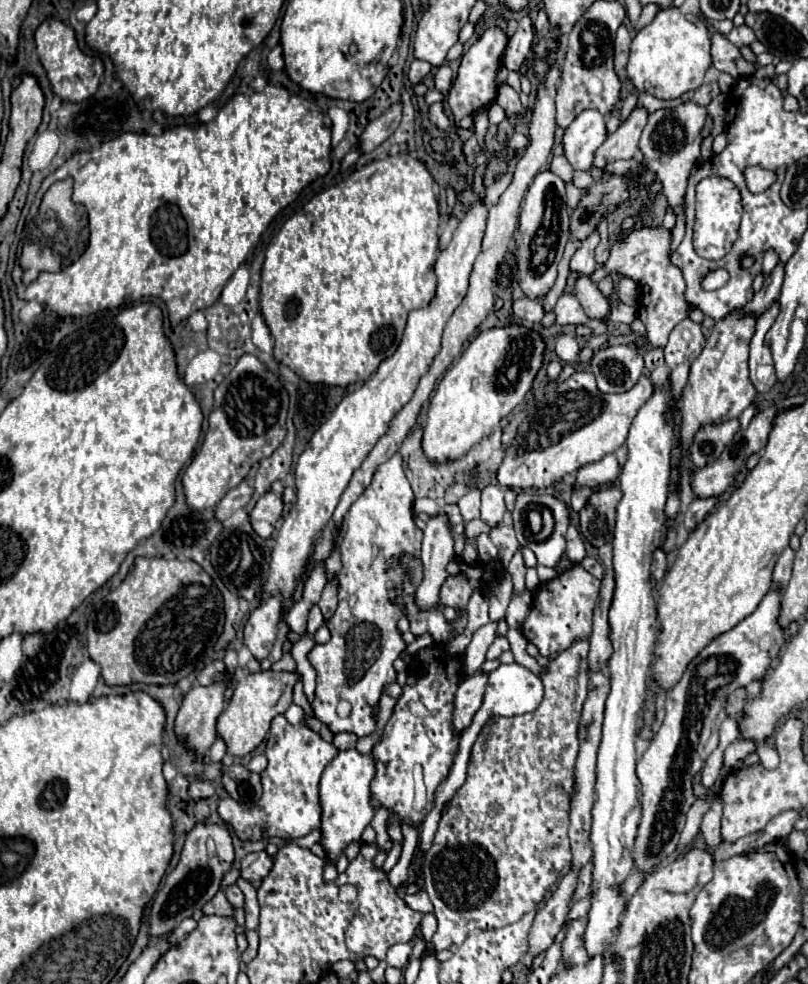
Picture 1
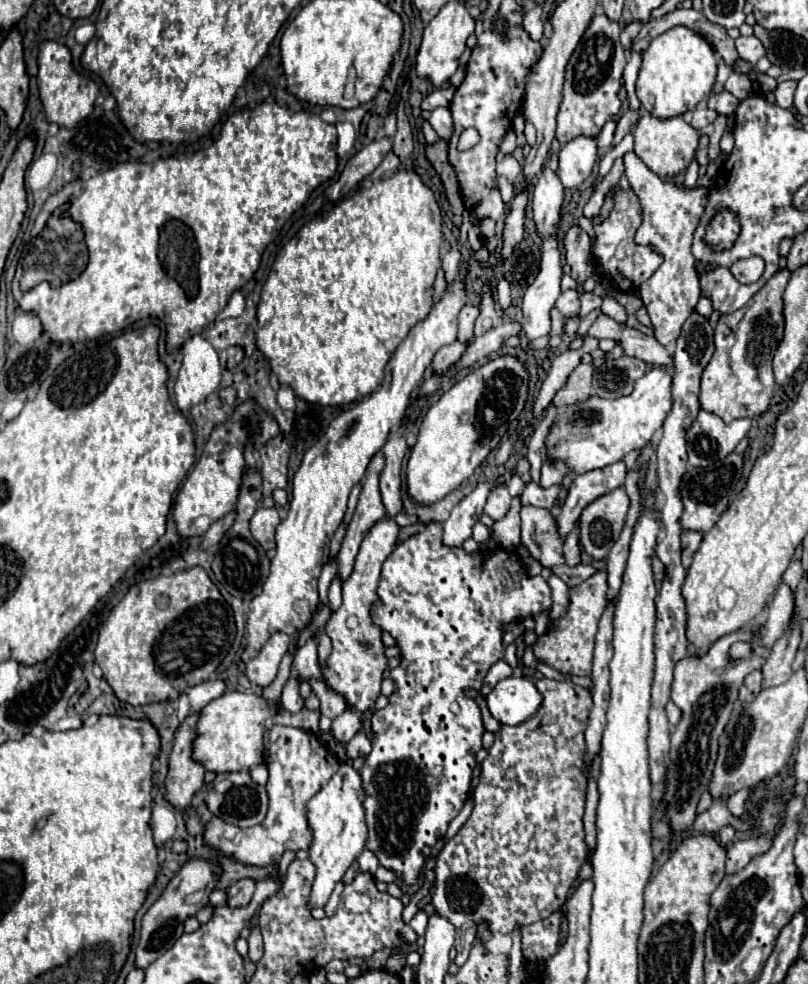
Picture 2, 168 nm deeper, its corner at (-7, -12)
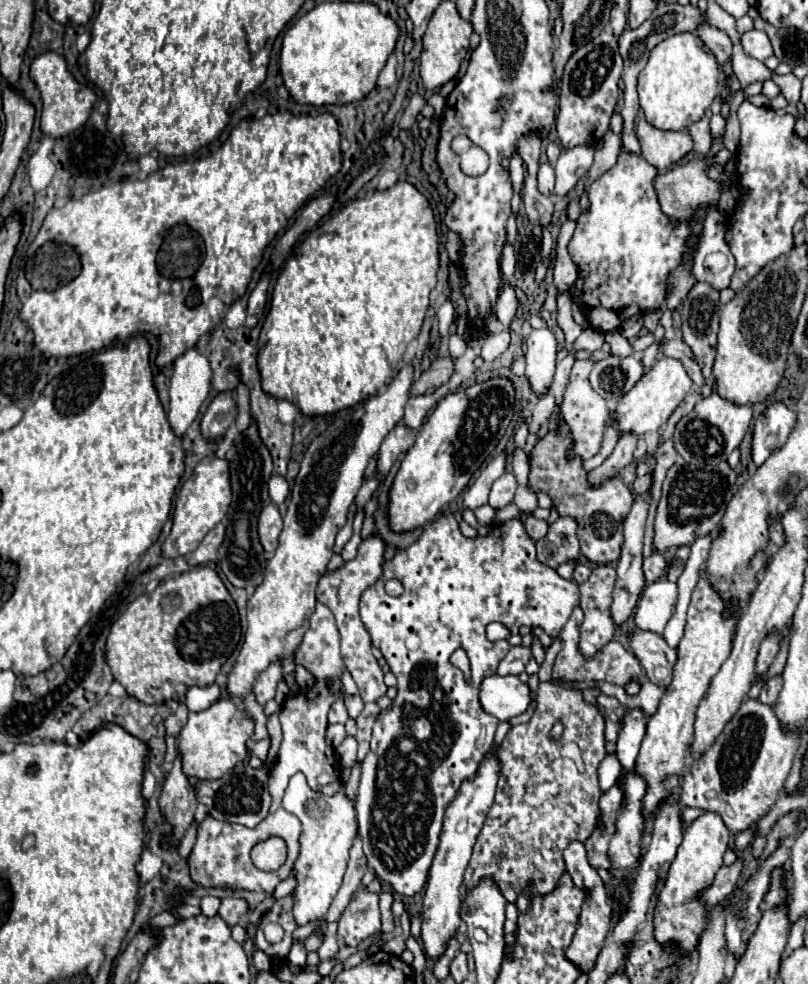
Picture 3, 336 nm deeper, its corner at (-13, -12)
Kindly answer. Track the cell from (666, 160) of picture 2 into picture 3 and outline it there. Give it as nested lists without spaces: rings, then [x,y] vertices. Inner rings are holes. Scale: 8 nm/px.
[[[644,117],[638,119],[636,135],[642,145],[642,157],[660,171],[678,163],[692,151],[692,137],[688,131],[662,131],[652,127]]]

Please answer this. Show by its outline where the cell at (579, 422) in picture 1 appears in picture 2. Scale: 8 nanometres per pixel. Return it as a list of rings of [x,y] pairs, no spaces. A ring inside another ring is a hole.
[[[654,367],[642,375],[636,381],[634,391],[622,399],[610,401],[594,395],[584,403],[564,407],[558,421],[552,425],[546,451],[550,457],[564,461],[572,473],[586,473],[598,467],[606,467],[620,461],[632,449],[642,449],[652,439],[654,431],[662,427],[670,409],[672,377],[664,369]]]

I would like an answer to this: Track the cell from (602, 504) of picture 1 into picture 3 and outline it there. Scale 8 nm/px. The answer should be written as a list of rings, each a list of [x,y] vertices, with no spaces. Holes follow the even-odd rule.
[[[564,425],[560,431],[548,431],[538,439],[532,461],[530,461],[530,489],[544,491],[552,497],[554,507],[560,515],[570,515],[578,521],[578,539],[582,555],[592,563],[614,563],[620,559],[620,549],[624,543],[622,525],[632,509],[634,497],[630,487],[620,479],[610,479],[602,487],[592,489],[586,481],[586,471],[582,469],[580,459],[568,459],[566,449],[570,447],[570,433]]]

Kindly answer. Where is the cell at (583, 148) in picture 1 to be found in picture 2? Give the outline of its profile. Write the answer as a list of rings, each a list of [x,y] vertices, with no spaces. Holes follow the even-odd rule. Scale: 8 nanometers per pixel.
[[[578,137],[562,145],[558,153],[558,177],[566,191],[578,189],[584,179],[592,173],[598,159],[596,141],[592,137]]]

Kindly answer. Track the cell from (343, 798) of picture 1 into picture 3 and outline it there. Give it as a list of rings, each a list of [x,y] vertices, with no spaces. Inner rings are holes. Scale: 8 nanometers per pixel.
[[[296,773],[284,793],[282,805],[286,811],[294,813],[304,827],[300,837],[300,857],[294,865],[298,871],[298,885],[294,889],[294,919],[298,925],[306,925],[308,921],[320,919],[326,915],[332,899],[336,897],[348,861],[348,851],[358,835],[356,809],[354,801],[344,793],[344,787],[330,797],[324,797],[318,791],[312,791],[302,773]]]

